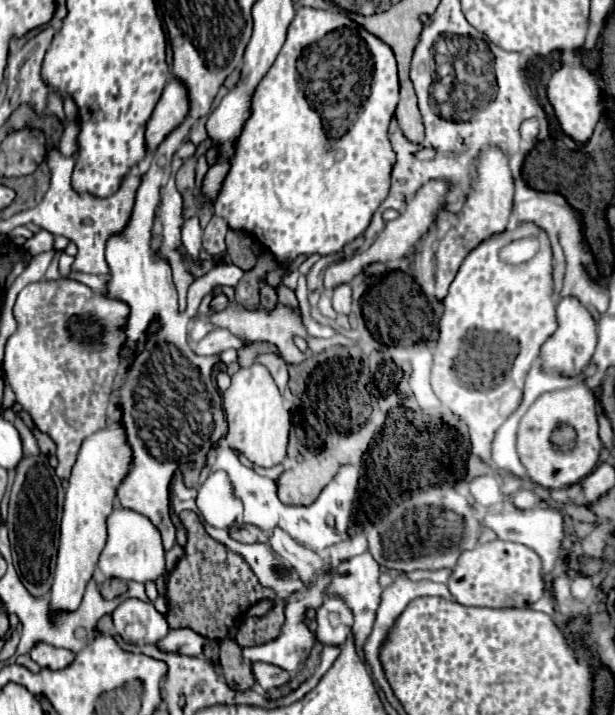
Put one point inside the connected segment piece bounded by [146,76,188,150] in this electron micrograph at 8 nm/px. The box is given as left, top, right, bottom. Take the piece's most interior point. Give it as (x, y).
(173, 106)

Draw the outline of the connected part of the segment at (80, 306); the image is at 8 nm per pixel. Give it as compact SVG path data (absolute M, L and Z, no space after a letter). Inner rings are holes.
M58 278L28 284L18 294L14 316L18 328L6 342L6 382L14 390L16 400L22 404L22 408L32 416L38 430L42 430L56 442L56 472L66 480L70 476L82 440L106 426L106 412L114 378L120 366L120 352L126 344L124 328L130 316L130 306L122 300L106 296L104 292L90 290L82 282ZM74 314L88 316L88 320L96 320L104 326L104 336L98 346L94 346L92 342L84 344L70 336L68 318Z

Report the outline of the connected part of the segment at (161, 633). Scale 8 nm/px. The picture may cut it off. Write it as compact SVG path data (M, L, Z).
M136 598L124 600L112 612L112 622L116 632L132 644L154 644L168 634L164 614L160 614L152 602Z

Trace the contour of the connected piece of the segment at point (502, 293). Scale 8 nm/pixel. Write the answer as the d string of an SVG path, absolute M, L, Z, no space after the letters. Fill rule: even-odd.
M520 224L512 232L502 232L490 240L484 240L462 262L442 304L444 314L440 318L440 338L434 352L432 388L440 402L448 406L462 422L466 422L472 454L488 464L496 430L518 408L522 400L524 378L532 362L538 358L540 346L548 336L554 334L554 328L558 326L556 304L552 302L552 250L546 232L534 224ZM502 332L516 332L516 340L510 340Z

